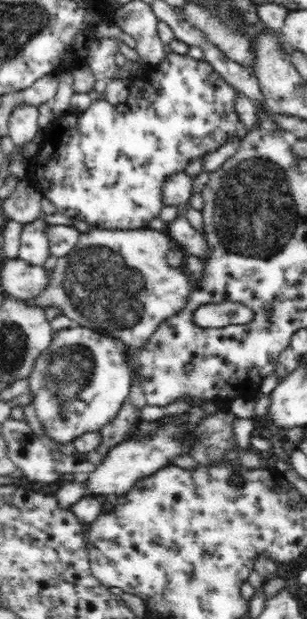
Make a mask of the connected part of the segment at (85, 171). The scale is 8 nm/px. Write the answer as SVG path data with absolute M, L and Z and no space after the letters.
M171 52L159 62L155 67L148 68L142 75L130 79L128 88L129 96L124 103L112 105L104 98L92 101L91 105L79 115L74 116L62 114L56 118L47 127L42 139L41 145L34 155L33 162L37 165L39 179L35 179L42 196L48 198L50 203L57 207L58 212L76 220L83 220L88 225L93 225L99 229L125 230L125 229L143 229L148 227L153 218L157 218L163 206L163 195L161 188L164 187L166 178L185 170L185 167L197 158L203 158L208 152L219 148L229 137L237 136L240 140L247 134L248 129L237 117L233 107L235 94L237 90L231 86L207 61L195 60L189 55L180 55Z

